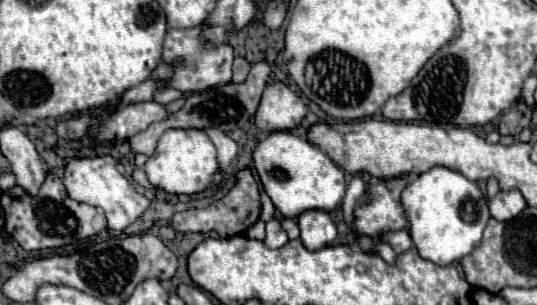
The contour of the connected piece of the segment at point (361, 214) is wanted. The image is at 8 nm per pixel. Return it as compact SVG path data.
M403 174L399 178L385 178L381 182L375 182L371 186L367 186L367 192L359 198L357 208L355 208L355 232L357 234L367 234L371 236L375 242L379 242L375 238L375 234L379 234L379 230L401 230L407 226L407 218L405 218L405 210L401 206L401 192L407 186L409 176Z

